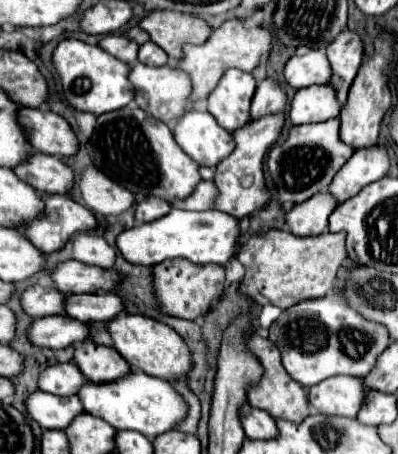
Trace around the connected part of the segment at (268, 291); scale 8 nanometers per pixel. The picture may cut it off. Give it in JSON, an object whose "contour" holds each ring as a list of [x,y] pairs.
{"contour":[[[270,230],[264,236],[252,236],[242,246],[238,260],[246,268],[240,290],[256,304],[290,308],[302,300],[318,298],[334,288],[336,274],[346,260],[346,234],[324,232],[320,236],[298,238],[288,230]]]}

